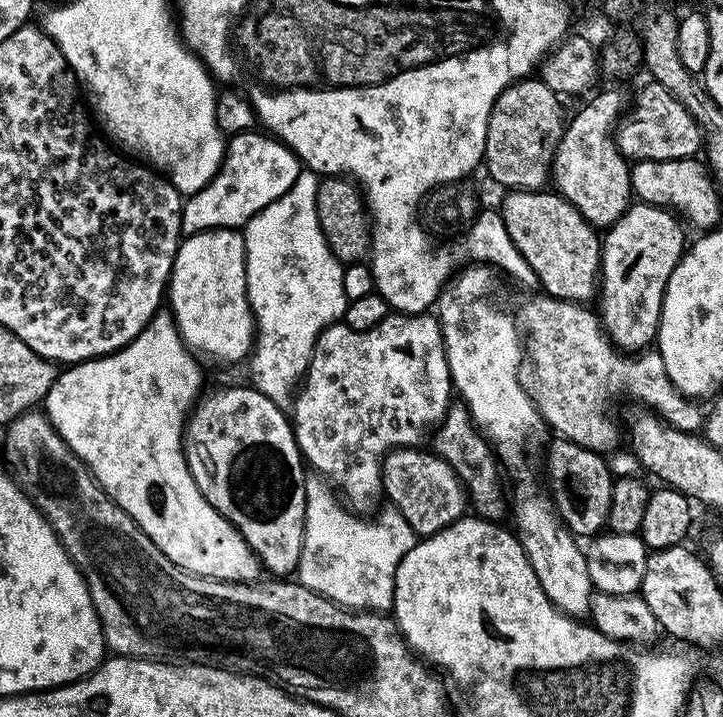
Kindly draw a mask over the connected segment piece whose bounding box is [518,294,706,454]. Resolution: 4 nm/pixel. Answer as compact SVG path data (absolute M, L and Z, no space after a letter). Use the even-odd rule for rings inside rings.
M536 294L518 311L518 327L524 337L524 355L527 360L522 372L522 383L534 406L540 412L545 425L552 428L557 437L574 442L583 448L589 448L601 454L608 454L617 447L622 432L616 429L612 416L608 413L608 403L615 396L629 396L632 400L641 400L645 409L651 410L671 428L683 432L699 433L703 429L706 412L697 401L682 395L670 382L666 374L666 362L658 350L644 350L639 354L625 354L608 339L608 333L601 324L599 315L592 312L583 303L574 300L559 300L547 294Z

